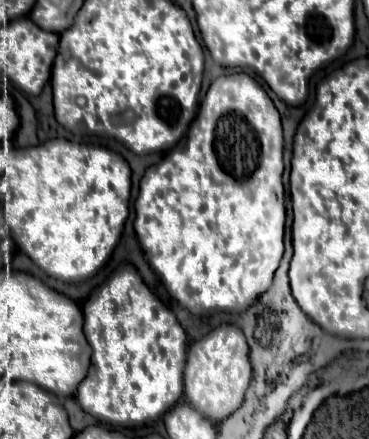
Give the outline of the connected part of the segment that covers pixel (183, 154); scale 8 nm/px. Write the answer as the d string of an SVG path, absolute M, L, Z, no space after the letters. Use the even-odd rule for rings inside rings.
M234 74L234 76L222 76L212 82L200 112L196 120L192 122L186 138L182 138L166 156L160 164L150 166L140 182L140 194L136 200L136 220L134 220L134 230L138 236L138 242L150 262L150 266L156 270L160 276L162 284L166 286L168 294L184 306L188 312L196 316L210 316L214 312L236 312L242 314L246 312L270 286L274 272L280 266L280 258L284 254L284 186L282 186L282 174L284 174L284 138L282 138L282 128L280 128L280 114L274 108L272 100L266 96L264 88L250 78L248 74Z

